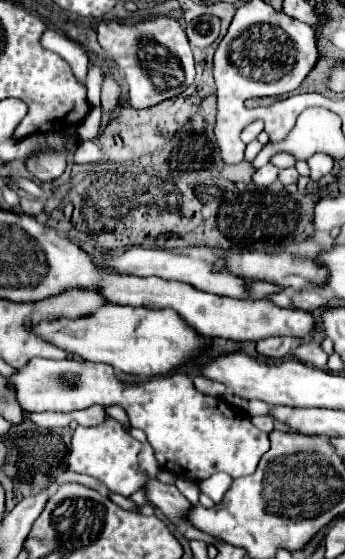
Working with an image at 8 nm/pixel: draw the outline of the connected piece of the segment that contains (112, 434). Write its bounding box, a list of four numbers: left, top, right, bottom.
[66,417,146,497]

